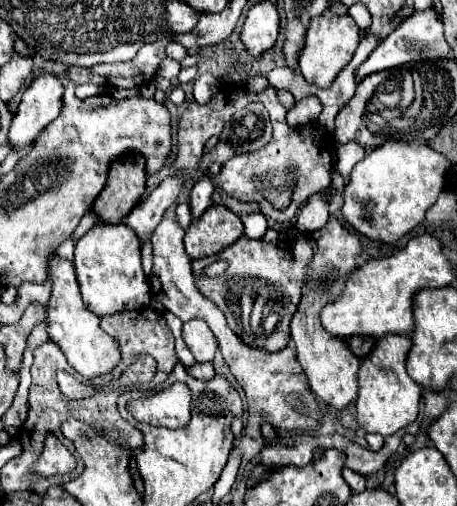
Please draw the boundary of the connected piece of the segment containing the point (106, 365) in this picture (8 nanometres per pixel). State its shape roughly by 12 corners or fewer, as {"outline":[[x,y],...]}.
{"outline":[[54,251],[48,337],[92,379],[120,361],[84,309],[74,265]]}

